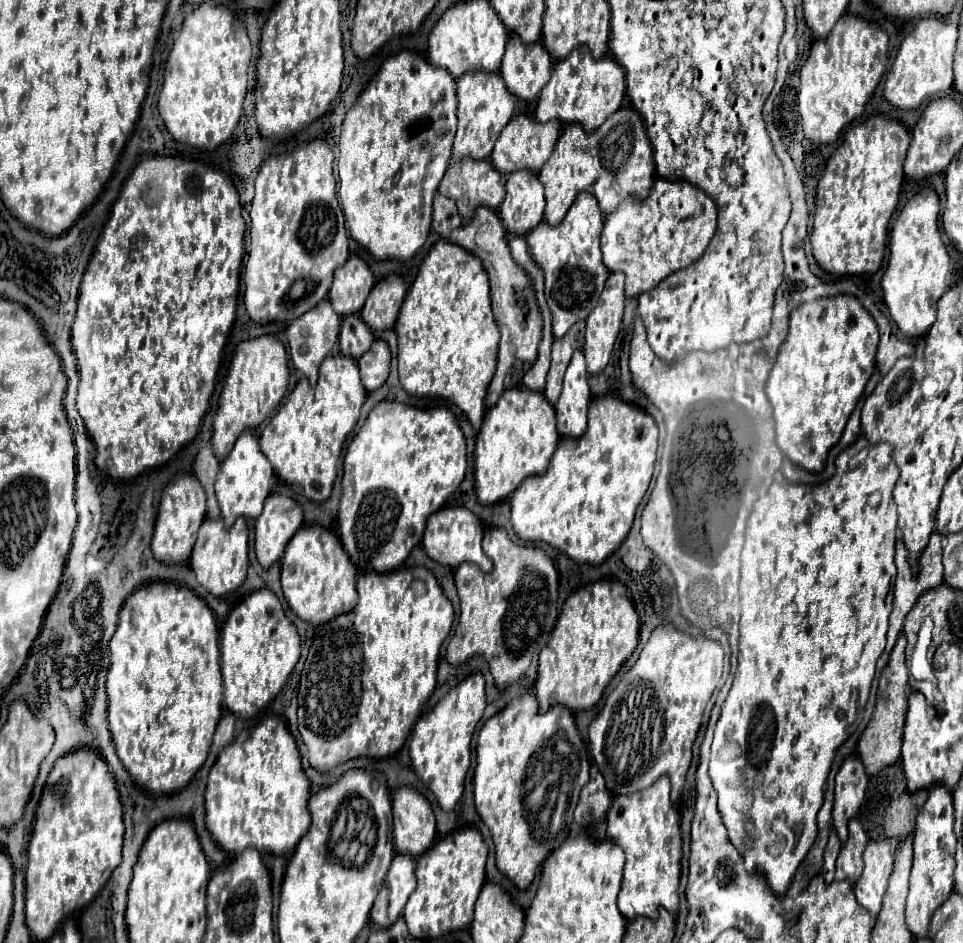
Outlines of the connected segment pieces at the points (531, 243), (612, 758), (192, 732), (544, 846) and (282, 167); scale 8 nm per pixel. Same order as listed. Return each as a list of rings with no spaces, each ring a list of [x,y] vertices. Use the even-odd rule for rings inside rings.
[[[582,193],[572,203],[560,225],[550,227],[548,223],[542,223],[542,227],[536,227],[530,235],[526,235],[530,255],[544,273],[544,295],[552,315],[552,335],[556,339],[564,337],[574,323],[586,321],[610,275],[602,263],[600,251],[602,225],[604,221],[598,201],[590,193]]]
[[[670,623],[666,627],[658,627],[650,635],[650,641],[644,647],[636,665],[610,693],[604,709],[590,723],[588,747],[610,793],[614,795],[636,793],[650,787],[650,783],[654,783],[658,777],[666,775],[670,777],[672,783],[672,803],[678,805],[678,799],[682,797],[684,791],[686,773],[692,763],[692,745],[696,741],[704,713],[708,711],[710,699],[722,677],[722,661],[724,661],[724,651],[718,641],[694,639],[684,631],[670,627]]]
[[[152,583],[146,587],[140,587],[130,595],[130,599],[124,603],[120,611],[120,621],[114,637],[110,639],[110,671],[108,671],[108,727],[112,733],[112,743],[116,747],[116,753],[120,761],[124,763],[126,771],[134,779],[136,785],[144,787],[146,791],[154,795],[170,795],[178,793],[184,787],[188,787],[194,773],[204,765],[208,757],[208,749],[212,745],[212,735],[216,731],[216,725],[222,717],[222,699],[224,699],[224,683],[220,675],[220,649],[218,649],[218,623],[212,613],[212,609],[198,597],[194,591],[188,591],[188,587],[178,587],[174,583]]]
[[[532,693],[514,699],[506,709],[488,719],[478,733],[474,771],[474,805],[480,819],[492,833],[496,847],[498,869],[526,891],[540,873],[546,857],[564,843],[574,821],[574,809],[580,789],[588,783],[590,757],[584,741],[578,735],[574,715],[564,707],[550,707],[548,713],[538,713],[538,701]]]
[[[324,139],[300,145],[288,155],[272,155],[264,161],[256,177],[256,195],[252,199],[250,217],[250,253],[244,275],[244,305],[254,323],[292,323],[306,311],[326,299],[334,271],[348,259],[348,235],[344,215],[336,199],[336,181],[332,175],[334,153]]]

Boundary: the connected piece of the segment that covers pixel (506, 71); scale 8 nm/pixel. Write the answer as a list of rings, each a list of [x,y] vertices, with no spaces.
[[[510,35],[500,75],[506,83],[506,89],[514,97],[524,101],[536,99],[542,87],[548,83],[550,71],[550,55],[544,51],[542,43],[534,43],[534,47],[522,47],[518,35]]]

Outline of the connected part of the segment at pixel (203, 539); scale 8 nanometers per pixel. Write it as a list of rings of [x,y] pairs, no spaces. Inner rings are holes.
[[[206,519],[198,531],[198,541],[192,551],[190,567],[196,573],[198,583],[212,595],[224,597],[234,593],[246,579],[248,569],[248,529],[246,521],[238,519],[230,531],[226,531],[220,519]]]

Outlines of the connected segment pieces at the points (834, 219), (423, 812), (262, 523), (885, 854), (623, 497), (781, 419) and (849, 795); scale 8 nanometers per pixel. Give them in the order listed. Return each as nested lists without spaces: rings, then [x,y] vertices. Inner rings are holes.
[[[874,115],[860,125],[852,125],[842,145],[830,157],[816,193],[816,213],[814,213],[814,229],[810,237],[812,255],[822,271],[830,275],[874,275],[884,261],[886,253],[886,239],[888,239],[888,225],[890,217],[896,211],[900,199],[900,187],[904,179],[904,159],[910,143],[908,129],[888,119],[886,115]]]
[[[400,787],[392,795],[396,853],[420,857],[436,839],[436,819],[430,803],[412,787]]]
[[[270,495],[270,499],[266,499],[264,511],[256,519],[256,557],[264,569],[268,569],[270,565],[282,559],[288,541],[294,537],[294,533],[300,527],[302,527],[302,509],[294,499],[284,495]]]
[[[890,839],[870,841],[864,851],[864,873],[854,885],[854,893],[858,903],[870,911],[872,921],[876,921],[882,909],[886,883],[894,867],[894,851],[896,843]]]
[[[616,395],[594,399],[588,411],[588,431],[580,439],[562,439],[550,467],[540,477],[528,477],[512,493],[512,527],[522,541],[544,541],[554,549],[566,553],[576,563],[600,565],[608,555],[612,555],[620,543],[626,539],[634,511],[642,501],[656,461],[658,427],[650,415],[638,407],[624,403]]]
[[[852,295],[822,297],[812,303],[804,303],[790,315],[790,333],[784,341],[776,363],[766,381],[766,395],[774,407],[776,441],[778,447],[806,471],[820,473],[826,465],[828,451],[840,441],[842,431],[864,393],[868,379],[874,373],[878,349],[878,325],[862,303]]]
[[[848,757],[836,775],[834,809],[832,809],[832,821],[842,843],[846,843],[848,839],[848,821],[858,815],[866,787],[868,775],[864,771],[864,765],[856,757]]]

